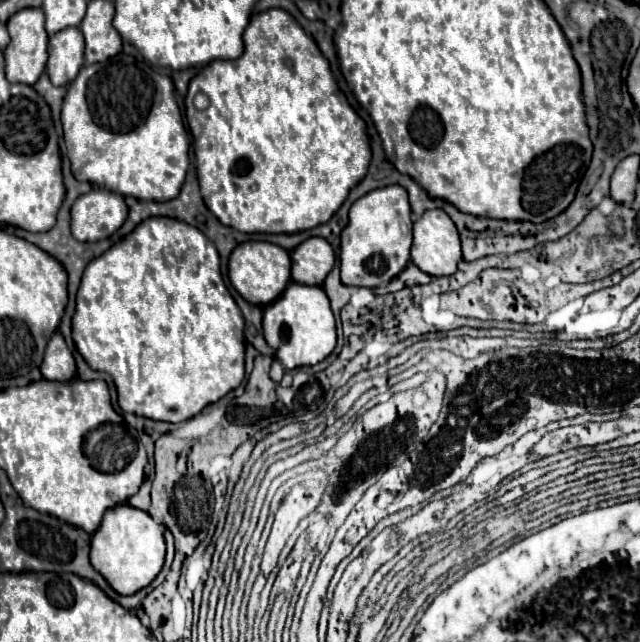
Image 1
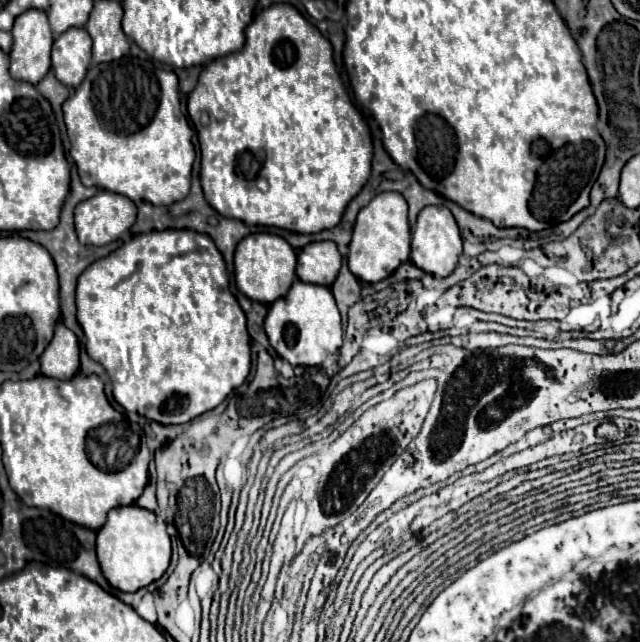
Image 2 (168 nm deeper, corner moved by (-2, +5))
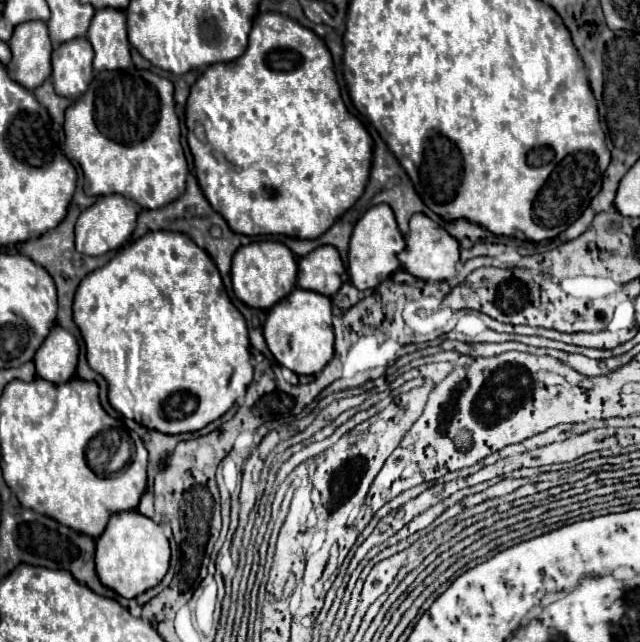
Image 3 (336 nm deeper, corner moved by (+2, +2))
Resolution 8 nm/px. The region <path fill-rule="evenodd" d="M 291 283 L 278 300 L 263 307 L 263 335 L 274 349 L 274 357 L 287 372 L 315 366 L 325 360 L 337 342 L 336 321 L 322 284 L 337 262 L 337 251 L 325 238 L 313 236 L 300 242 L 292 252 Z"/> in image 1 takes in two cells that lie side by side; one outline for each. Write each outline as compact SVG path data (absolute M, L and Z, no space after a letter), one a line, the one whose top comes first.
M313 236L300 242L292 252L291 280L321 286L337 262L337 251L325 238Z
M291 280L278 300L263 307L263 335L284 370L292 372L315 366L332 353L336 347L337 330L330 306L322 286L303 285Z

